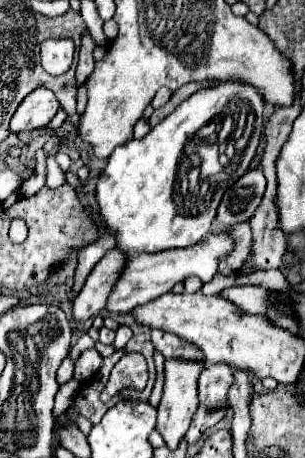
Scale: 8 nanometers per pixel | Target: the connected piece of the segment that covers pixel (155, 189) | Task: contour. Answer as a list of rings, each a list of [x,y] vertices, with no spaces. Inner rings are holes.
[[[223,80],[213,88],[201,88],[183,100],[165,120],[153,126],[141,140],[129,140],[117,146],[109,156],[105,172],[97,182],[97,202],[105,228],[119,234],[117,246],[123,252],[161,252],[169,248],[187,248],[207,236],[215,218],[223,192],[241,178],[261,142],[265,100],[261,92],[239,80]],[[227,114],[233,118],[233,158],[223,168],[223,178],[211,176],[205,182],[205,192],[199,192],[199,170],[191,168],[185,154],[189,140],[203,128],[217,122],[215,116]]]

